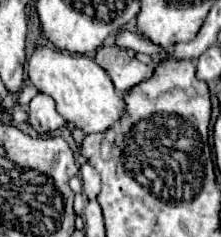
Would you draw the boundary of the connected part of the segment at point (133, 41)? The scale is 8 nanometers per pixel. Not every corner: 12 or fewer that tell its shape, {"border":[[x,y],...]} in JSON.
{"border":[[119,31],[115,45],[139,53],[159,53],[159,47],[145,43],[131,31]]}

